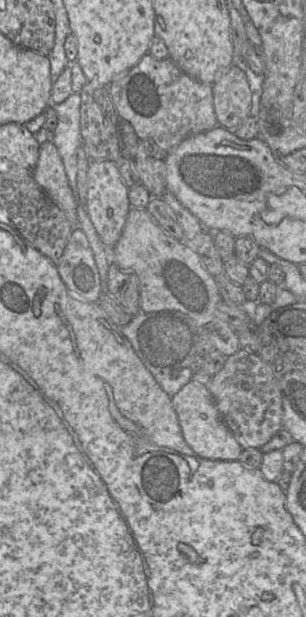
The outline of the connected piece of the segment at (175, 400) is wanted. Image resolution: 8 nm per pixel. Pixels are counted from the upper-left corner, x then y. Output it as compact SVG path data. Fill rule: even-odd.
M190 381L171 398L171 402L183 438L199 457L209 461L239 461L243 448L223 422L214 405L211 393L205 386Z

